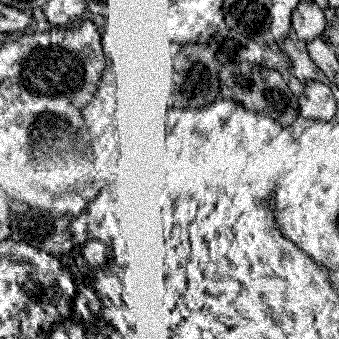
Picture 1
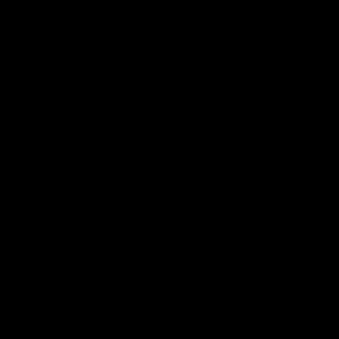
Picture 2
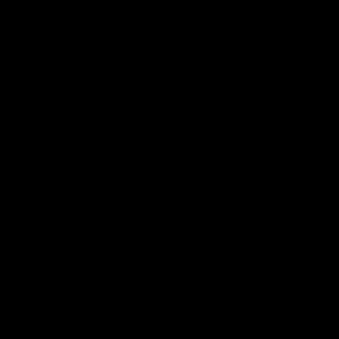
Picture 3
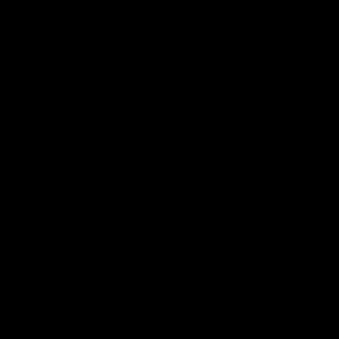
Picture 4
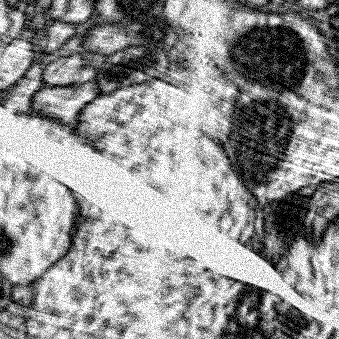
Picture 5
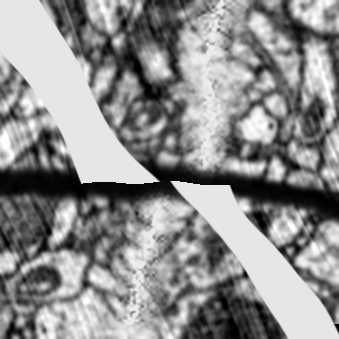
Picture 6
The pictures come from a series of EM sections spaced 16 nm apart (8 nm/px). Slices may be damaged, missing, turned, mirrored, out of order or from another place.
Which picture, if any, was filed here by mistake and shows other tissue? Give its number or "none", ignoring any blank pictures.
6

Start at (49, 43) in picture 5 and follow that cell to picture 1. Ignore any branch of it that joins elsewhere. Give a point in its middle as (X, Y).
(319, 50)

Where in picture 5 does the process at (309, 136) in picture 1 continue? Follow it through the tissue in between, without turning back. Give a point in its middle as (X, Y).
(59, 101)

